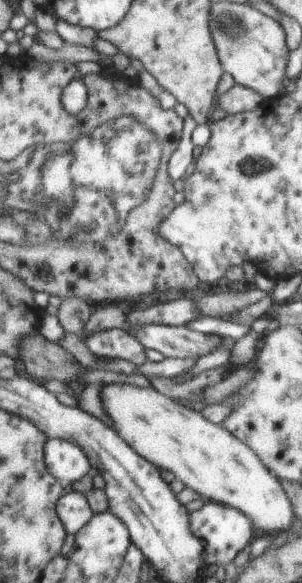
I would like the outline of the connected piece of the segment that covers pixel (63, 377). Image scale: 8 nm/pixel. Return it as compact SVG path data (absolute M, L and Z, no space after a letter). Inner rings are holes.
M36 332L24 338L22 356L19 359L22 360L29 377L37 382L44 380L72 382L84 371L64 348Z

